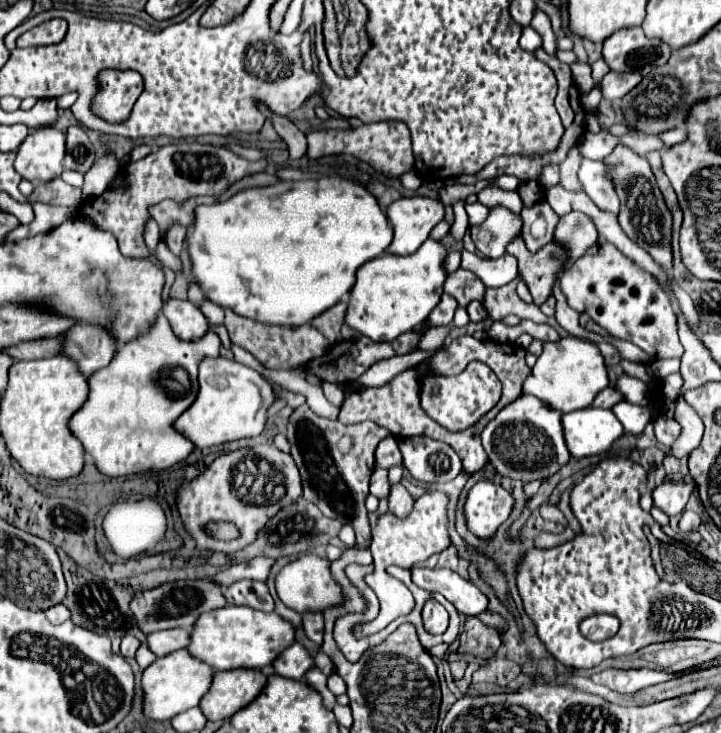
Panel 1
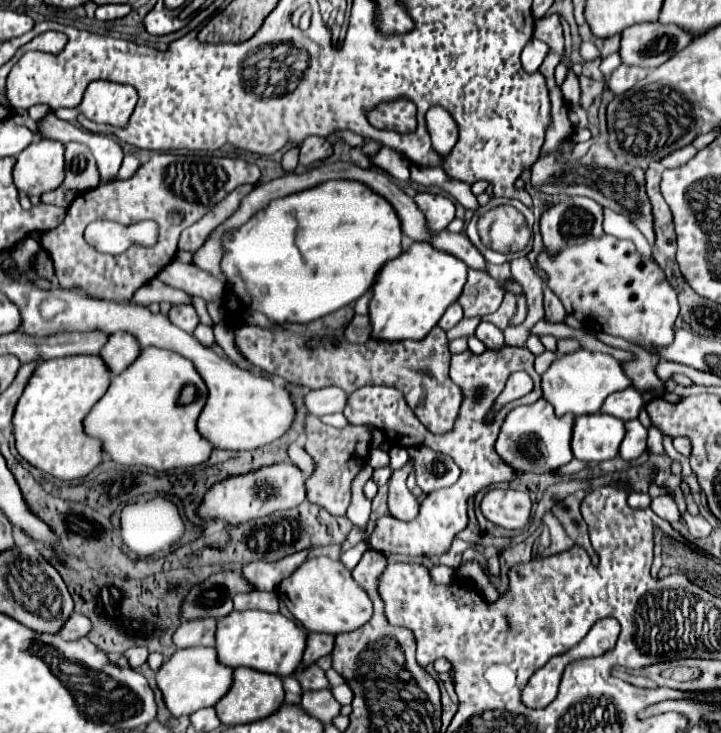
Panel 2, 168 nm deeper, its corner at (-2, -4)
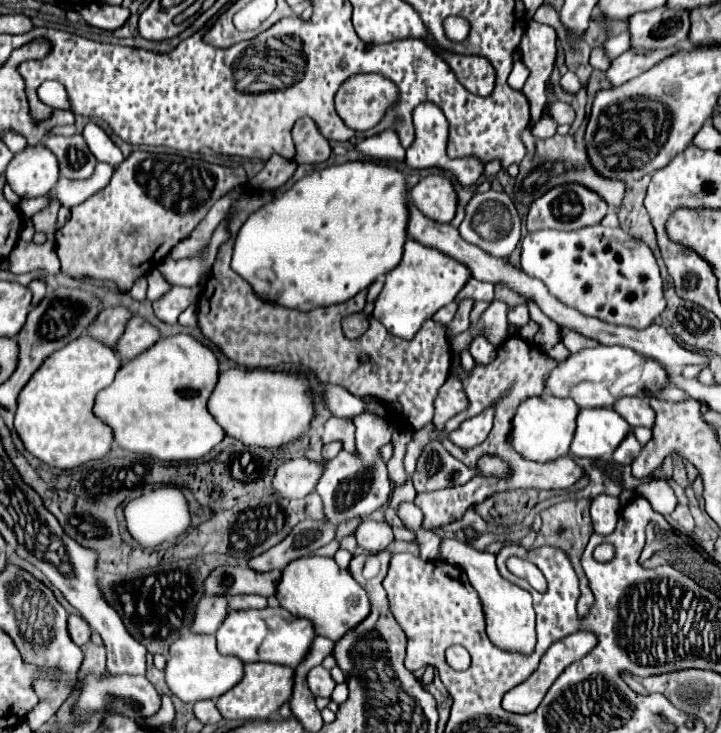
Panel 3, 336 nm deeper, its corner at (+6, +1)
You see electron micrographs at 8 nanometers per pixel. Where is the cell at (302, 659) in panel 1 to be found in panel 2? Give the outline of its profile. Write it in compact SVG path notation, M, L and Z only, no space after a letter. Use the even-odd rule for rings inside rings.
M316 664L310 668L298 668L294 672L294 678L300 682L302 690L322 690L328 688L328 680L324 676L324 670L320 670Z

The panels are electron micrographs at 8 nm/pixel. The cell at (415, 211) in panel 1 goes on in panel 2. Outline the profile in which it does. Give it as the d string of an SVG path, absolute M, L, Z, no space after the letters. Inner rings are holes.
M420 192L414 196L414 202L418 202L418 208L426 214L426 226L430 226L430 230L444 230L454 220L454 204L440 194Z

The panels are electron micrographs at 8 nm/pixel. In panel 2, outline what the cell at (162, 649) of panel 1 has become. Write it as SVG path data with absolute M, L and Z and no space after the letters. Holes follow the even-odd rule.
M214 618L184 622L174 632L174 644L176 644L176 648L214 646L214 632L216 632L216 620Z

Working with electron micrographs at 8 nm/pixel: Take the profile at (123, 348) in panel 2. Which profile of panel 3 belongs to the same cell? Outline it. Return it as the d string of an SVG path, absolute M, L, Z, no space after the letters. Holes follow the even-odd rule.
M136 315L126 325L126 331L114 349L122 357L122 361L132 361L134 357L150 349L158 339L160 339L160 331L144 317Z

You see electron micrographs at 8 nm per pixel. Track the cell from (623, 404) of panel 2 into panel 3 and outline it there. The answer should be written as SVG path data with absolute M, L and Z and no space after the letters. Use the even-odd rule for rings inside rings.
M624 397L614 403L614 411L620 413L632 427L654 427L654 411L644 397Z

